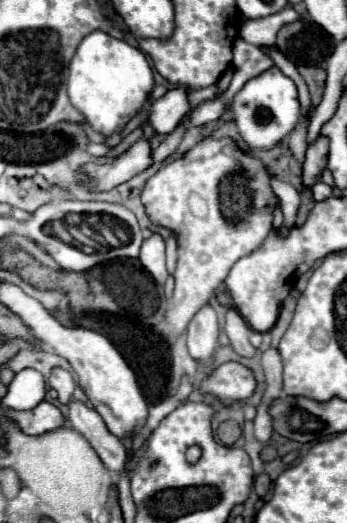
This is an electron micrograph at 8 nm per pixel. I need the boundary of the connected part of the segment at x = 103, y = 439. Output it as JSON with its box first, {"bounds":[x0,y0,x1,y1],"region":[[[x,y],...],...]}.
{"bounds":[67,398,127,472],"region":[[[75,398],[69,400],[67,408],[69,408],[69,426],[89,440],[89,444],[93,446],[93,450],[99,454],[99,458],[105,462],[109,470],[121,472],[125,466],[125,458],[127,458],[125,446],[121,444],[117,436],[113,436],[107,430],[97,410],[87,408],[83,402]]]}

